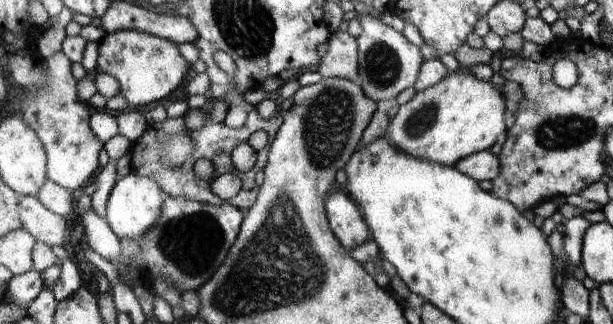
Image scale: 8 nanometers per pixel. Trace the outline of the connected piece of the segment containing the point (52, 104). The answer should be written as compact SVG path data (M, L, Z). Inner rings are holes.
M60 51L50 59L44 60L40 55L39 58L47 65L49 82L45 88L28 91L26 99L22 93L17 114L42 142L47 157L47 179L77 195L101 164L98 153L104 144L90 129L92 107L76 96L77 81L72 77L69 57Z

